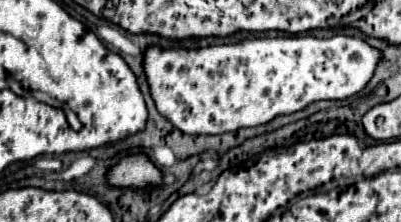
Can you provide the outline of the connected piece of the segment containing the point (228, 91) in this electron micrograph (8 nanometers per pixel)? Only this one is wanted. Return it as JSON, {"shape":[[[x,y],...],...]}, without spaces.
{"shape":[[[275,36],[251,38],[241,44],[213,46],[203,50],[161,50],[147,48],[143,54],[151,96],[157,110],[185,134],[221,134],[235,132],[245,126],[259,126],[279,114],[303,110],[317,100],[343,100],[357,94],[371,80],[381,52],[371,48],[365,40],[349,36],[333,36],[319,40],[313,36]]]}

